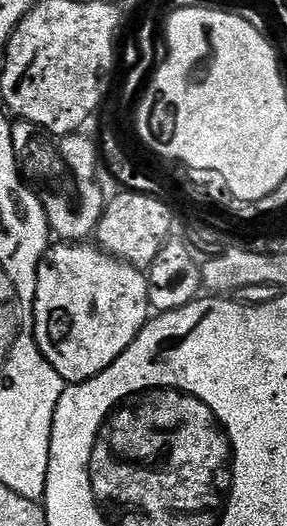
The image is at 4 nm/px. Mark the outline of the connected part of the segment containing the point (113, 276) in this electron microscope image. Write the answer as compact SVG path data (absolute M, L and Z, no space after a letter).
M59 242L56 245L56 248L55 245L48 247L46 256L39 263L39 281L35 287L35 340L43 352L43 357L57 370L57 374L61 374L63 381L68 385L82 384L89 378L102 376L105 369L111 367L111 363L126 352L127 347L137 338L139 331L146 326L153 309L149 302L147 278L140 269L134 268L124 260L119 260L109 252L104 252L102 248L91 242Z

